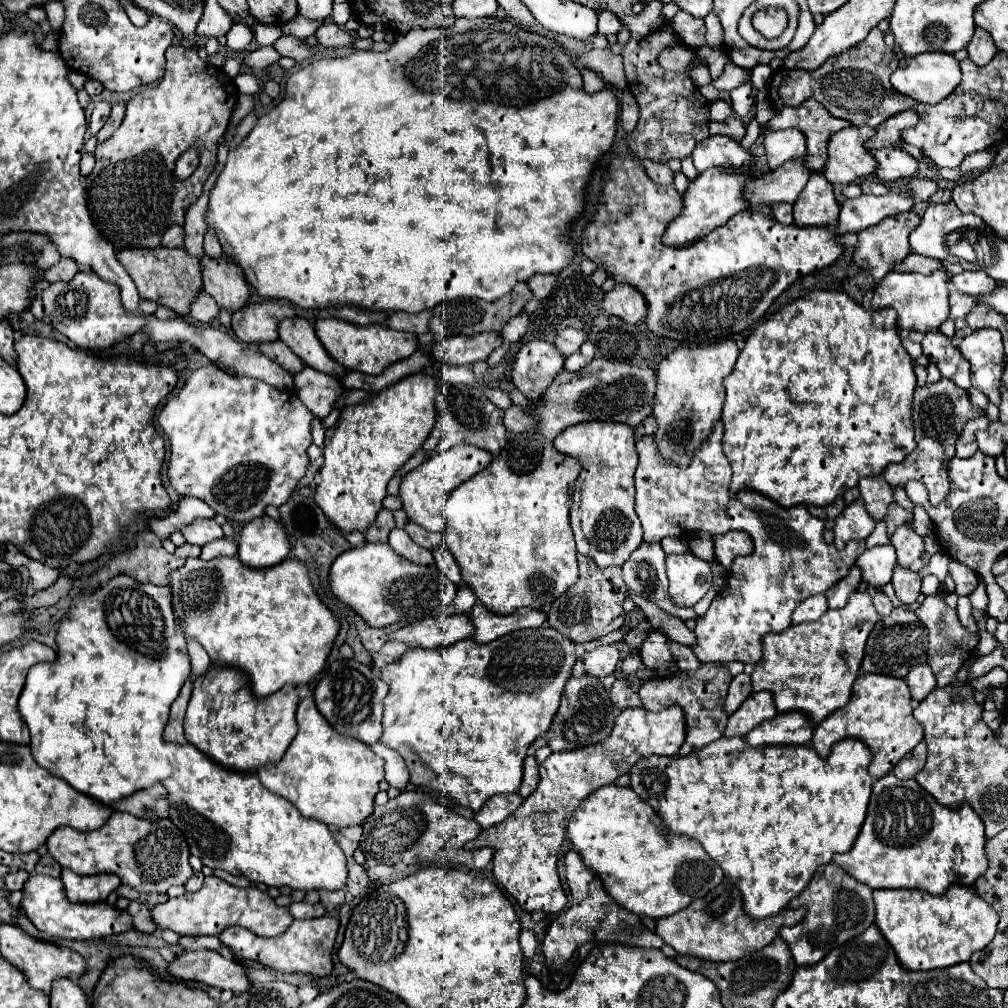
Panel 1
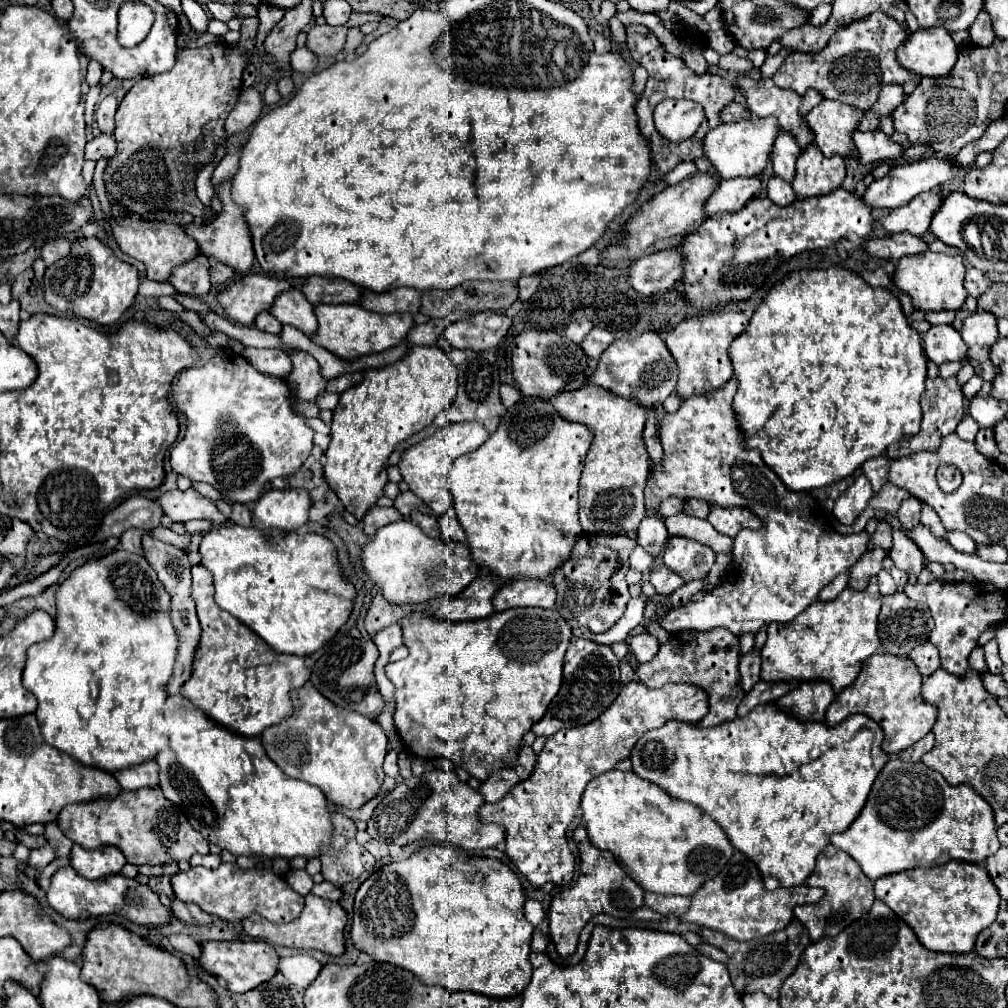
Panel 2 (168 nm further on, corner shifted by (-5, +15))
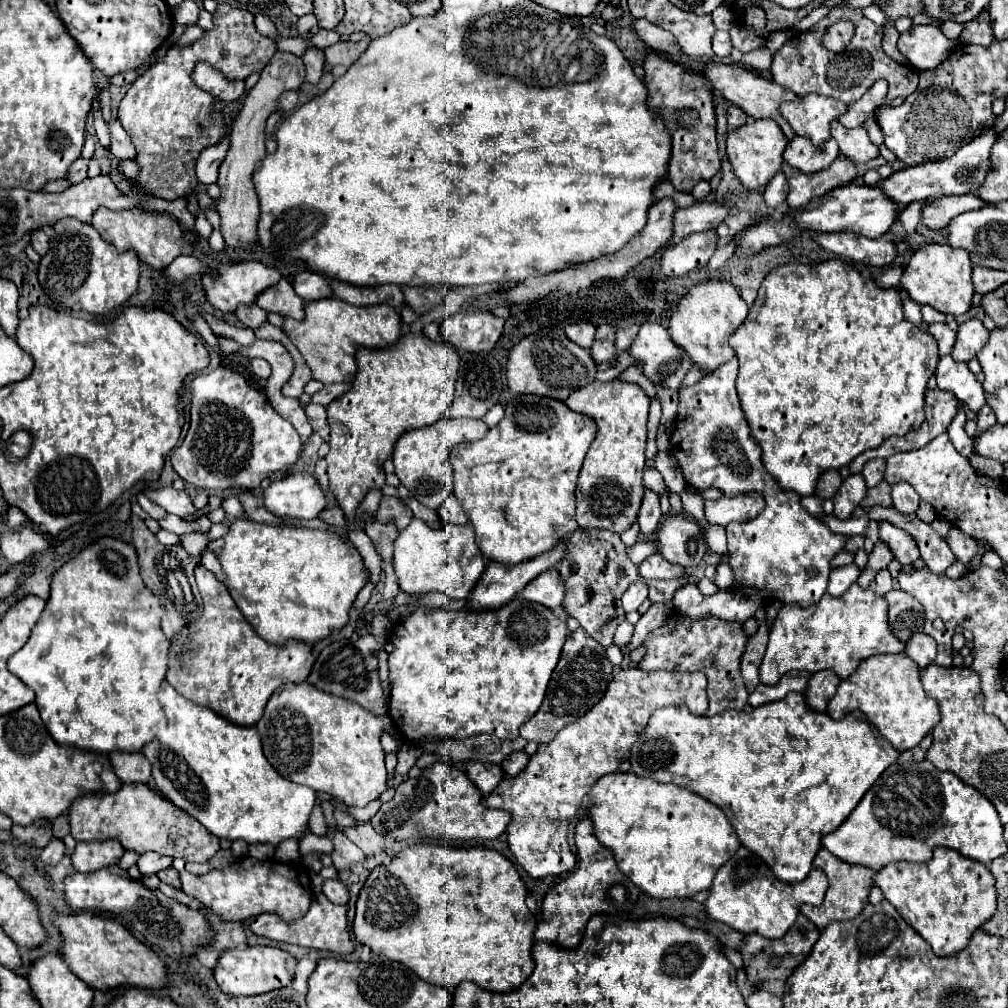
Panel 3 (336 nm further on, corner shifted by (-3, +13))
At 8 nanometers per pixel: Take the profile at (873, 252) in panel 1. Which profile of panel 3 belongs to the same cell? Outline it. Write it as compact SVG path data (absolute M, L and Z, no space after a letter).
M961 194L961 196L941 196L923 206L923 224L931 230L941 230L951 218L963 214L967 210L977 210L983 206L981 198L975 194Z

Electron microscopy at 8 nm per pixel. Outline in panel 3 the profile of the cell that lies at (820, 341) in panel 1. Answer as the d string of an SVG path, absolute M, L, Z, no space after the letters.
M839 258L821 262L815 266L785 264L785 266L771 270L759 288L757 302L749 310L747 320L729 338L729 344L733 346L733 350L739 358L737 392L739 392L741 408L743 408L745 418L751 428L751 436L763 450L761 460L763 460L767 472L777 480L777 484L783 490L793 490L801 496L809 496L815 492L815 484L823 472L849 466L853 458L857 458L865 450L881 446L889 436L905 436L911 430L917 430L925 418L923 406L925 406L927 380L935 372L937 360L939 360L935 338L931 338L919 326L915 326L903 318L903 306L901 306L899 292L895 288L889 288L889 290L879 288L873 280L867 280L857 270L853 270L847 262L843 262Z

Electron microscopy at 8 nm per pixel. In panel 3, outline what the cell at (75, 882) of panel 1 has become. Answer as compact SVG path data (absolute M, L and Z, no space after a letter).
M105 840L105 842L79 842L75 846L75 852L71 854L73 866L77 872L89 874L95 870L101 870L105 866L113 866L121 860L123 848L119 842Z

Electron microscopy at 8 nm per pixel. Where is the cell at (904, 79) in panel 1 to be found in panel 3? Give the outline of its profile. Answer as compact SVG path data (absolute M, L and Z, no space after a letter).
M937 24L913 26L903 32L899 38L899 52L909 60L909 64L917 70L935 70L941 62L945 62L959 42L949 40Z

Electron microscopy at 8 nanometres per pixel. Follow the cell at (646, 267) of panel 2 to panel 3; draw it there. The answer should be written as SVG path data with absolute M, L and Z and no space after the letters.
M713 230L685 236L681 242L669 246L661 260L661 270L667 278L685 276L691 270L703 268L717 248L717 234Z

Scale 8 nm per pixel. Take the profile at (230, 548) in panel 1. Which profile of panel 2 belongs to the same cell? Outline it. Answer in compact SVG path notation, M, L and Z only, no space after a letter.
M233 504L231 522L241 524L241 526L251 526L251 510L245 504Z

